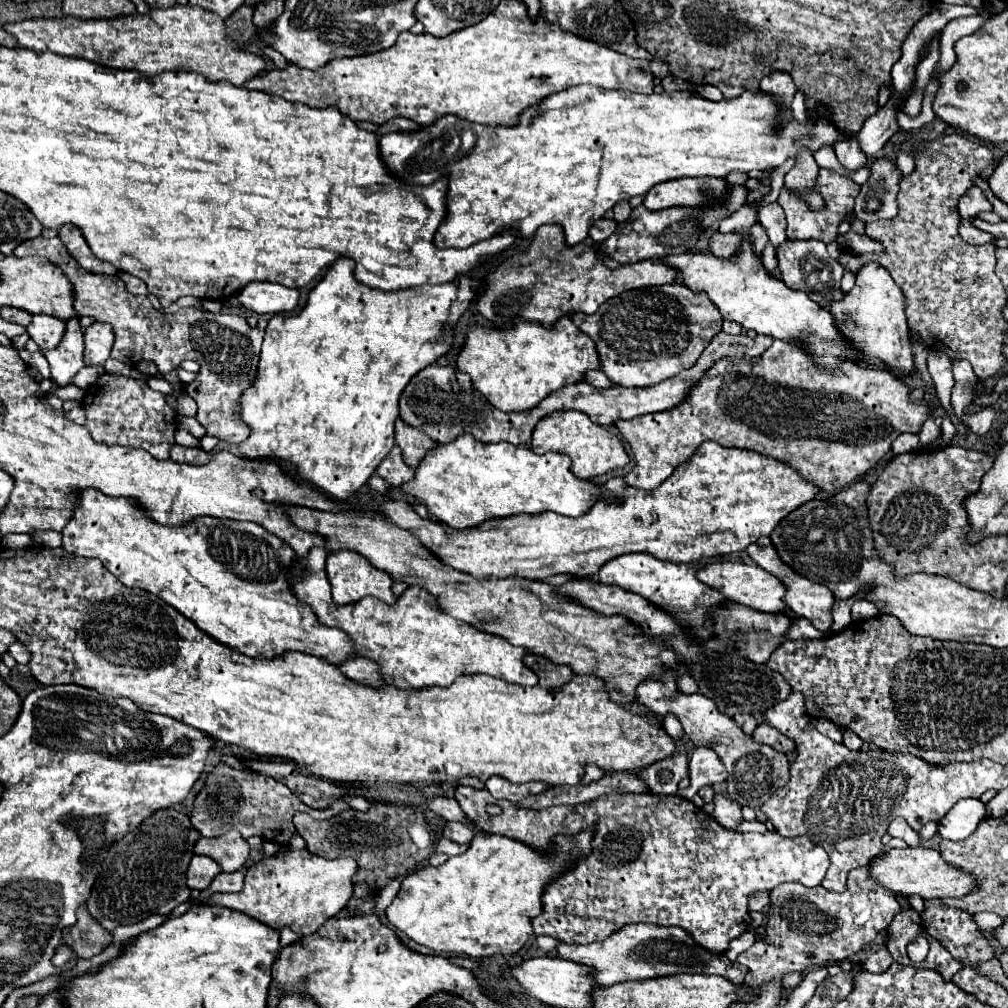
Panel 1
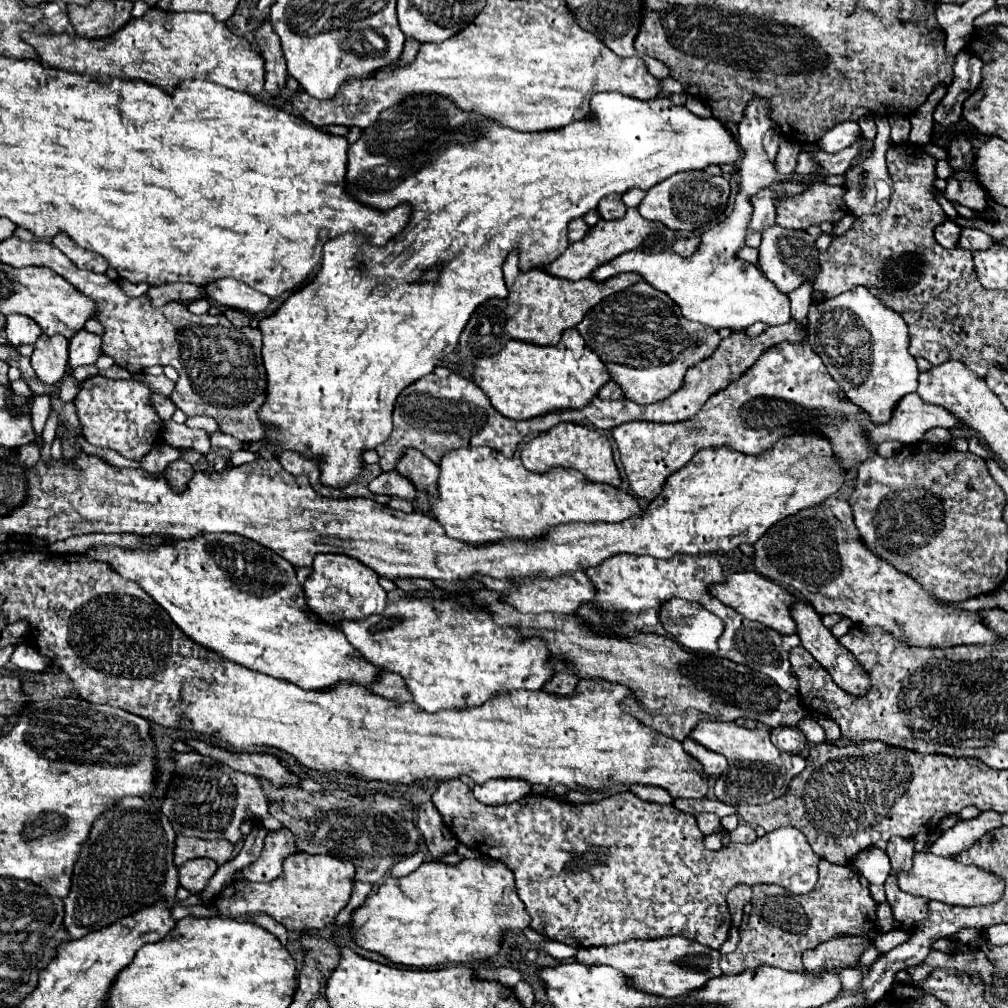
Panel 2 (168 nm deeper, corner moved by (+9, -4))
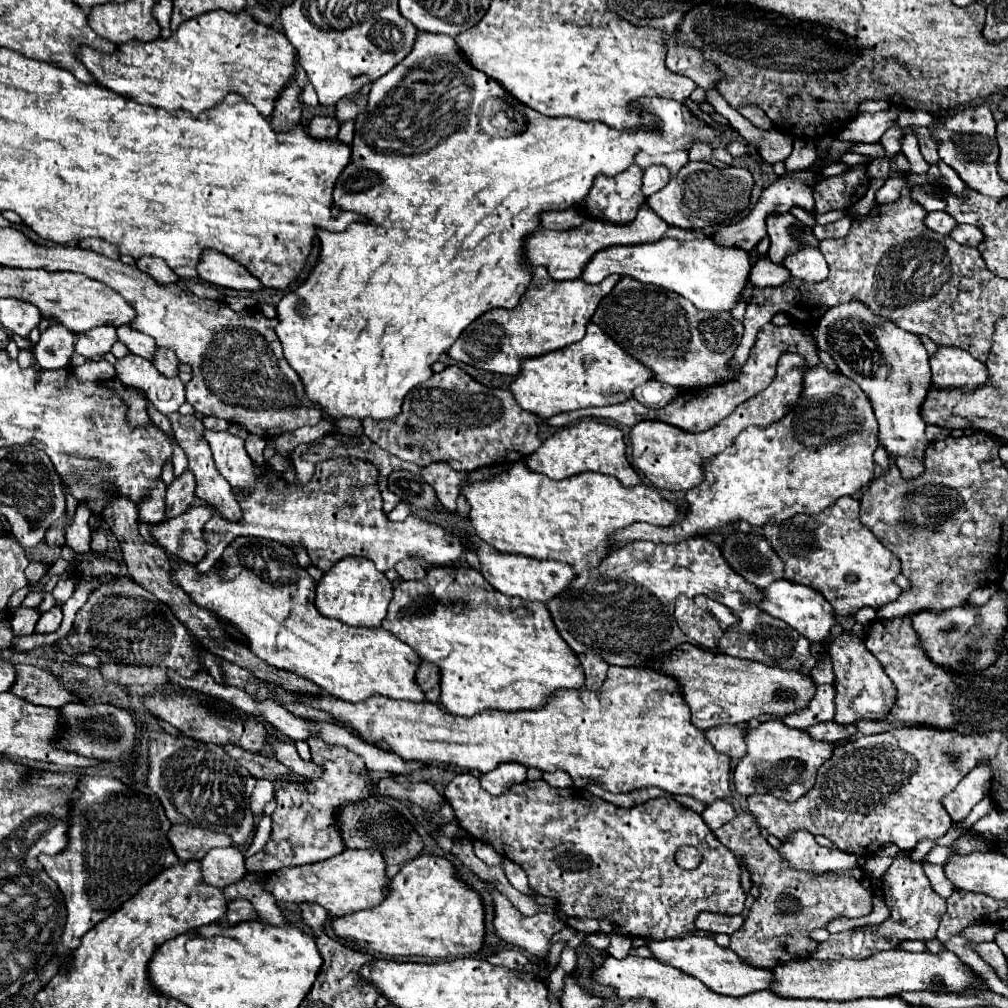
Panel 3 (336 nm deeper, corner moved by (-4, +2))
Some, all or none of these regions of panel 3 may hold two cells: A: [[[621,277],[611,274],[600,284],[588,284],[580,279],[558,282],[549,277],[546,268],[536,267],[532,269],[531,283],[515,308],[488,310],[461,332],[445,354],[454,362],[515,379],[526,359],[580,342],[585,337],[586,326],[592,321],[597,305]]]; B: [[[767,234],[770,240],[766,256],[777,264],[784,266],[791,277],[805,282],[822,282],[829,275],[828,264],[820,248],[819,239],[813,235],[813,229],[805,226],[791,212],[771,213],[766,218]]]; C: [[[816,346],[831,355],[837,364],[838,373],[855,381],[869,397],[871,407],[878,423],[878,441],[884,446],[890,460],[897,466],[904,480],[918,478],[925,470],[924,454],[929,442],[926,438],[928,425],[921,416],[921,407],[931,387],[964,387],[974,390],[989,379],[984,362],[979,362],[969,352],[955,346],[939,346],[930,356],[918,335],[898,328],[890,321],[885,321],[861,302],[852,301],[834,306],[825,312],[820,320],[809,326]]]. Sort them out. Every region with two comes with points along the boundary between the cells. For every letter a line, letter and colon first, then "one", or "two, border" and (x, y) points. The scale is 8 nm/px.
A: one
B: two, border (817, 245), (810, 243), (802, 244), (797, 249), (788, 253), (781, 260), (781, 263)
C: two, border (929, 355), (928, 364), (932, 386)

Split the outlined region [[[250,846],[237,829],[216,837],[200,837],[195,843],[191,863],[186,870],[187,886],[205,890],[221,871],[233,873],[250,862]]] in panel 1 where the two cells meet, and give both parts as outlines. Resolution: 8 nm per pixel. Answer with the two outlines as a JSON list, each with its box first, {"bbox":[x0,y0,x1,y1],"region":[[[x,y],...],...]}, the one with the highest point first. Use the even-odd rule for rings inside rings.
[{"bbox":[194,829,250,873],"region":[[[231,829],[216,837],[200,837],[195,843],[194,855],[206,856],[215,860],[222,871],[233,873],[250,862],[250,846],[237,829]]]},{"bbox":[186,855,222,890],"region":[[[194,855],[186,870],[187,886],[193,890],[205,890],[222,871],[221,866],[206,856]]]}]

